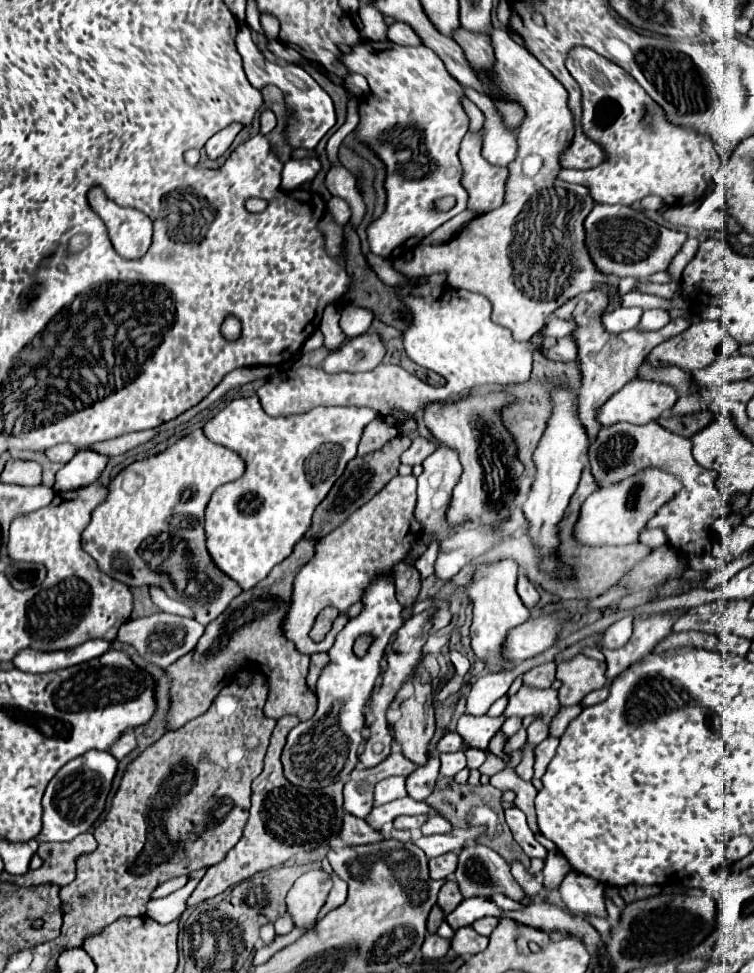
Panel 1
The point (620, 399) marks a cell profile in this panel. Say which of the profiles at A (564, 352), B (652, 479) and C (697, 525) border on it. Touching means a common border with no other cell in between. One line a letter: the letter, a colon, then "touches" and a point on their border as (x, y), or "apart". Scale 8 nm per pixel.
A: apart
B: apart
C: touches (629, 422)

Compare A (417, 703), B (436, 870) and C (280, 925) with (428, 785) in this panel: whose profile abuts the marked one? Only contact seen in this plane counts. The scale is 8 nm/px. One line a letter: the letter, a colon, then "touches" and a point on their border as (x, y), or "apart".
A: touches (427, 760)
B: apart
C: apart

